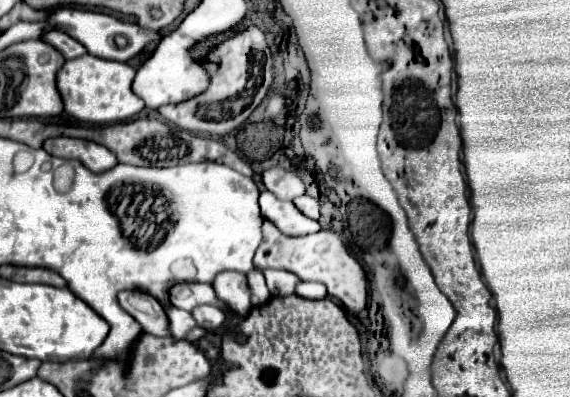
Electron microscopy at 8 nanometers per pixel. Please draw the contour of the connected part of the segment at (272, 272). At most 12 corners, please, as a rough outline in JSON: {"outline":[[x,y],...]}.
{"outline":[[279,269],[263,271],[267,287],[273,295],[279,291],[293,293],[299,277]]}

